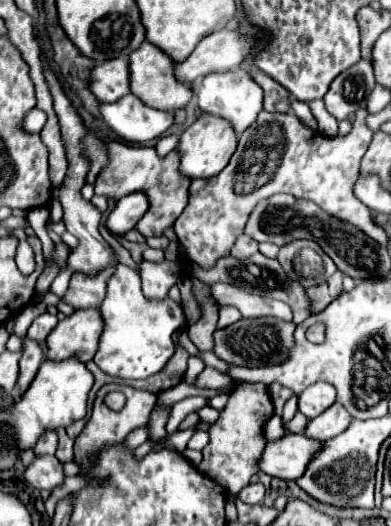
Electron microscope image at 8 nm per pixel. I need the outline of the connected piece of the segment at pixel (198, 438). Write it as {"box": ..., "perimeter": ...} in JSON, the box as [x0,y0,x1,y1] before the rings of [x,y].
{"box":[189,429,209,451],"perimeter":[[[197,429],[195,431],[195,435],[191,437],[191,441],[189,441],[189,449],[197,449],[197,451],[203,451],[205,447],[207,447],[207,443],[209,443],[209,433],[205,431],[205,429]]]}

